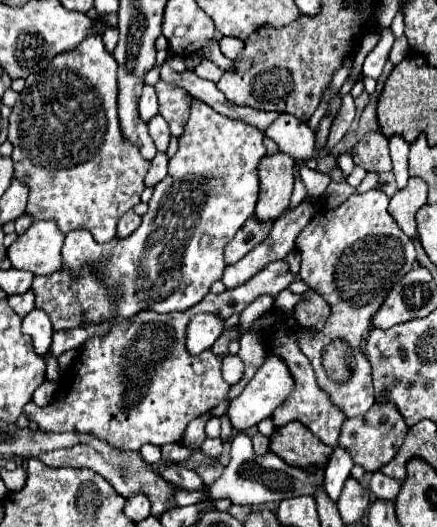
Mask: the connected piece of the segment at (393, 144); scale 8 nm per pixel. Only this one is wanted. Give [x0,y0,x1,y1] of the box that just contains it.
[390,138,408,188]

